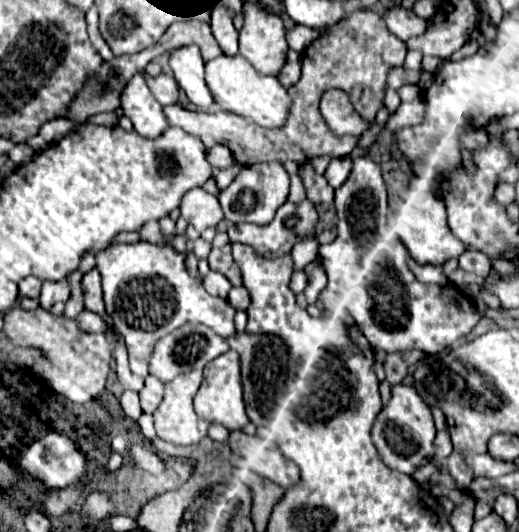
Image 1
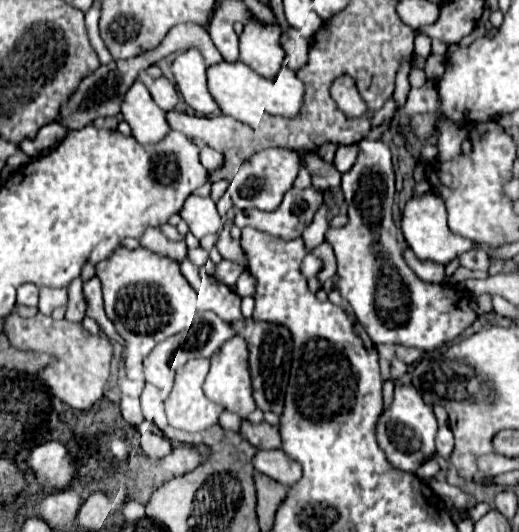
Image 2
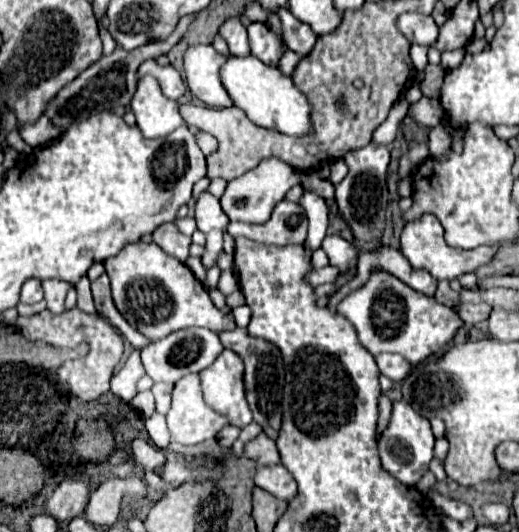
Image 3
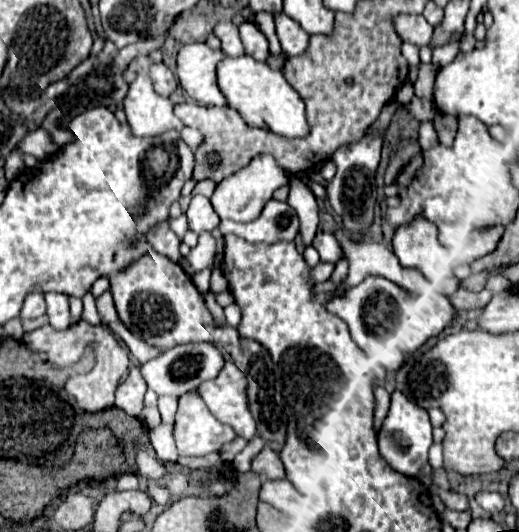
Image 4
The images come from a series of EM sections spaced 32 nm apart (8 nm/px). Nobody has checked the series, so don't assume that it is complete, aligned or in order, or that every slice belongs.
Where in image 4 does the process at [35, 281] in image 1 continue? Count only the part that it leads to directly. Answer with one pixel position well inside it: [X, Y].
[35, 307]

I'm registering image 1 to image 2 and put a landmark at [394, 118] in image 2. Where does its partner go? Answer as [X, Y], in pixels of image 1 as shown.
[386, 134]

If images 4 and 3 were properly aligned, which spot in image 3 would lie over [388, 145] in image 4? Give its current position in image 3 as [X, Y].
[397, 148]

